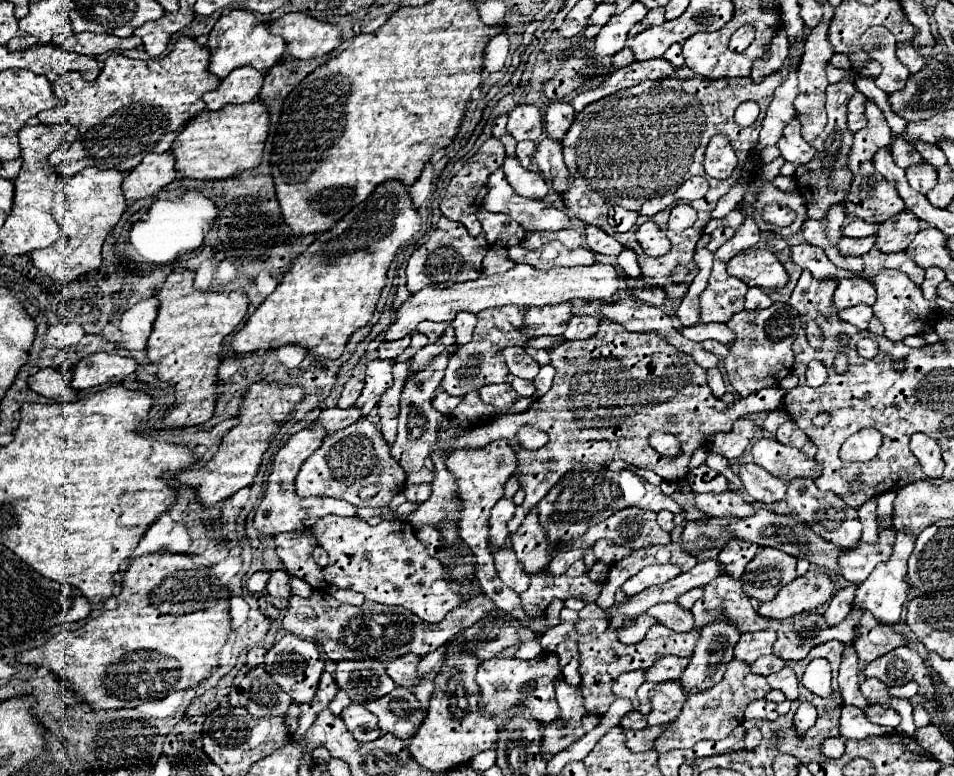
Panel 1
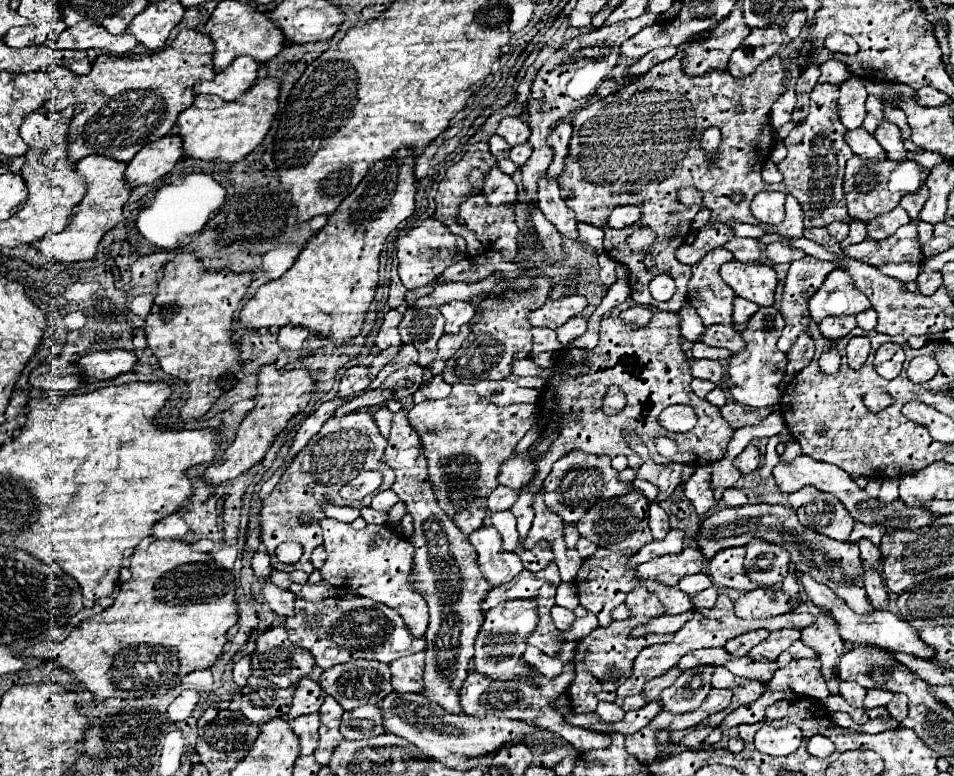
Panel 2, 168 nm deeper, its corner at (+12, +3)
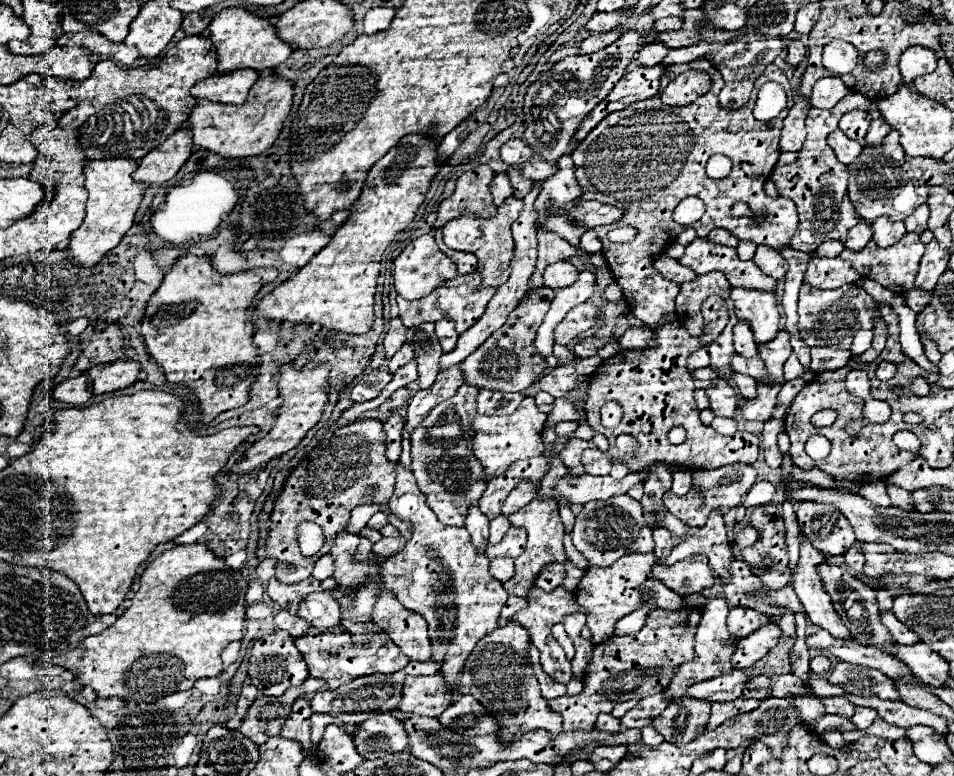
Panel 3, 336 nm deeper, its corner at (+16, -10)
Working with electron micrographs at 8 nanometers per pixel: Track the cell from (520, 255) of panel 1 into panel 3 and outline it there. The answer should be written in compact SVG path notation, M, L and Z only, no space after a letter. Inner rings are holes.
M468 273L468 275L458 275L452 281L446 281L440 289L434 289L428 297L408 301L398 297L398 307L400 307L400 319L404 321L406 327L416 327L420 323L436 323L444 317L450 317L456 323L456 331L464 333L468 331L484 313L488 301L492 299L496 291L494 289L484 289L480 287L480 275L478 273Z

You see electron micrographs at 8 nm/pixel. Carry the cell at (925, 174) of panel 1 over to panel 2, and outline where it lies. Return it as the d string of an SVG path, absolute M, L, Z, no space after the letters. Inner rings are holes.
M922 186L918 192L908 194L908 196L902 196L900 206L908 212L908 216L910 216L912 220L916 220L918 214L920 214L920 210L922 210L922 206L924 206L924 202L926 202L926 198L928 198L928 188Z

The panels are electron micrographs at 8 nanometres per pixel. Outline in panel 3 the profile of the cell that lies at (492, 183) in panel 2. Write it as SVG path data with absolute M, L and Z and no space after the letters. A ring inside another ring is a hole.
M506 173L494 175L490 189L492 189L492 195L494 195L494 205L496 205L496 207L498 207L498 205L502 205L502 203L504 203L504 199L506 199L506 197L510 197L510 195L512 195L512 191L514 191Z

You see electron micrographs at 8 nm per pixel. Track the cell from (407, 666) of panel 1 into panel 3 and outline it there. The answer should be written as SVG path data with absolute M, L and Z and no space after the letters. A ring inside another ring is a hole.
M440 675L430 677L406 677L400 711L408 711L424 717L438 717L452 703L450 689Z

